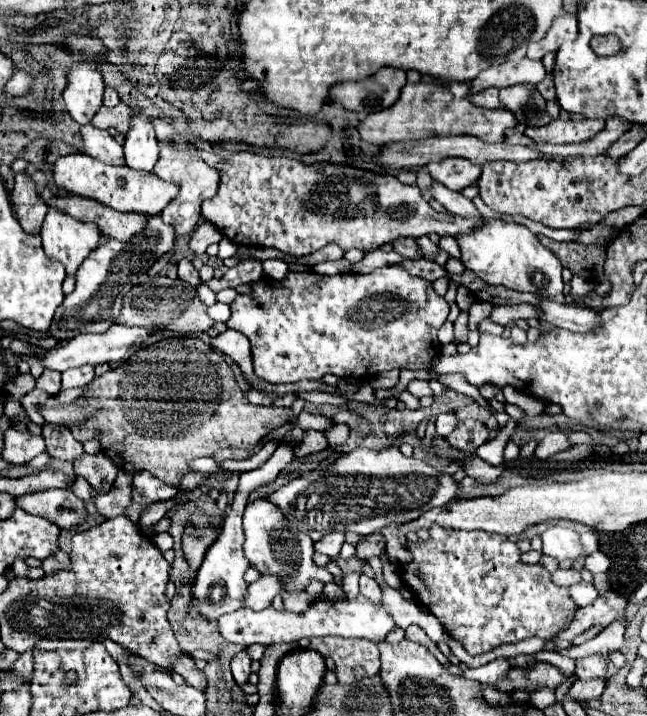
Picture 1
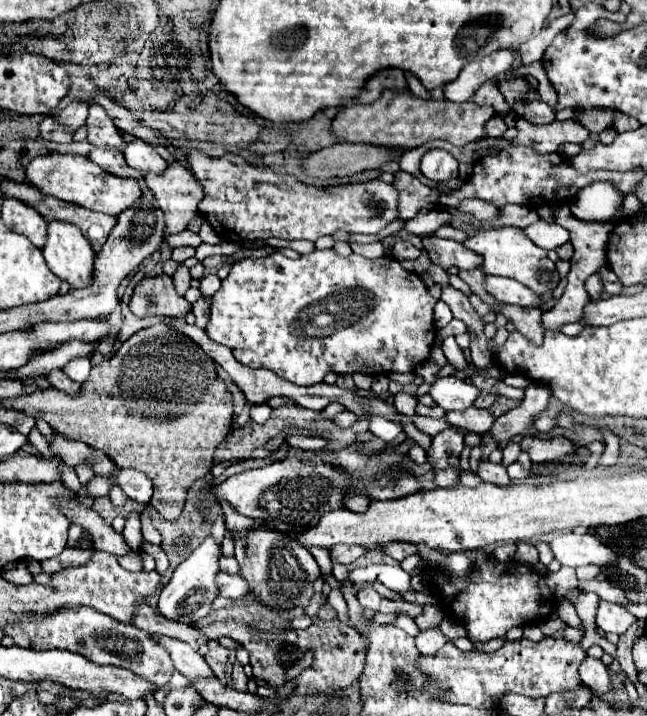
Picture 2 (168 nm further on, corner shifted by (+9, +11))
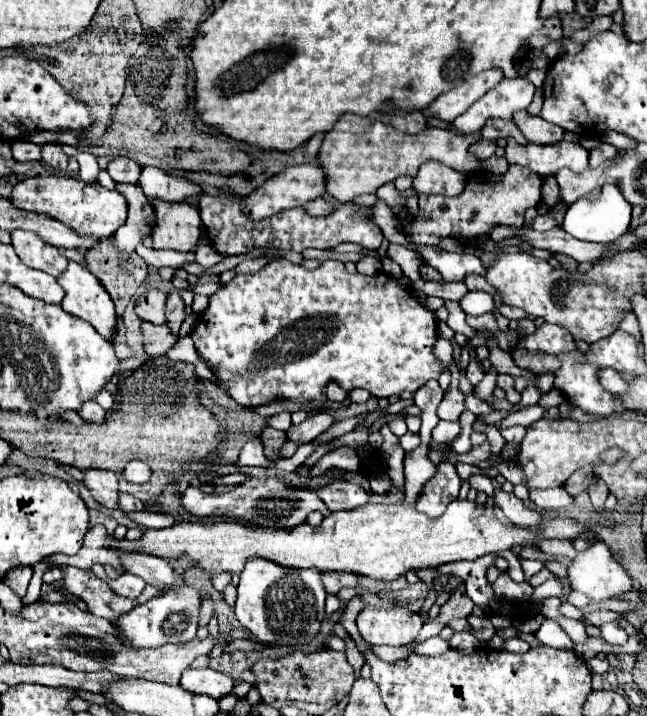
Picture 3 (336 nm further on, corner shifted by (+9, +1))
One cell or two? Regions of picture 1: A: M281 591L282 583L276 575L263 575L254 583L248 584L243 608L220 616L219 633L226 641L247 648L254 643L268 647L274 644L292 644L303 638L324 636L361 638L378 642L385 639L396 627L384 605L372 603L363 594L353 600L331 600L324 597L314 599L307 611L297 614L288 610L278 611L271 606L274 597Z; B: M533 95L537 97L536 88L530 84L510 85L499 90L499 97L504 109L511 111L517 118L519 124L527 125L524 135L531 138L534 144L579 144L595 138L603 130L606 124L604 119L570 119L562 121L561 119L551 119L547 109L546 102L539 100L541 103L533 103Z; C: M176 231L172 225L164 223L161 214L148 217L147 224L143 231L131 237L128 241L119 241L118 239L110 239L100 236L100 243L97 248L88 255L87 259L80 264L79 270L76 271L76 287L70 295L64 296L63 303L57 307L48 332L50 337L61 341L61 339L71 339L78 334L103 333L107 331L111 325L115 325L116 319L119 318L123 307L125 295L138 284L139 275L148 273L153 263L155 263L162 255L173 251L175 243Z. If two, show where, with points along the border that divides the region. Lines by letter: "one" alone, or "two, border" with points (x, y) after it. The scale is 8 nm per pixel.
A: two, border (243, 606), (250, 607), (253, 610), (270, 606)
B: two, border (554, 119), (542, 126), (527, 127)
C: one

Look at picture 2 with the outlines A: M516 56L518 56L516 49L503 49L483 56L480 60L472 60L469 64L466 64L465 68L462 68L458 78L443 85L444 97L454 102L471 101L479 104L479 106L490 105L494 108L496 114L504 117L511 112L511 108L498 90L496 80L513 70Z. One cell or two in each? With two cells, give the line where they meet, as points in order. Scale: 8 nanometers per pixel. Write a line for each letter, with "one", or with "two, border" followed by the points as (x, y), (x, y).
A: two, border (495, 80), (488, 79), (471, 96), (471, 100)

